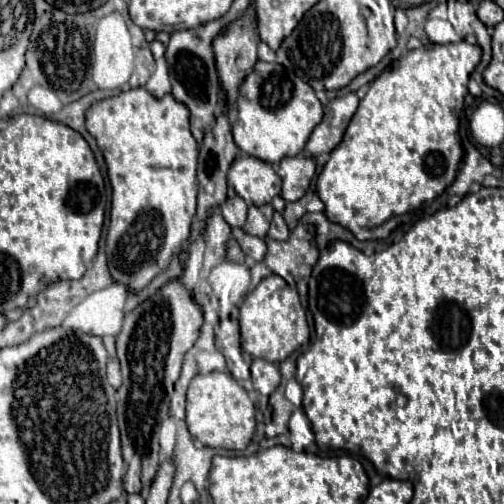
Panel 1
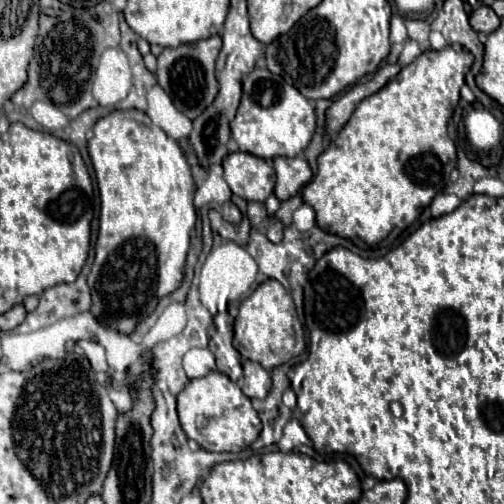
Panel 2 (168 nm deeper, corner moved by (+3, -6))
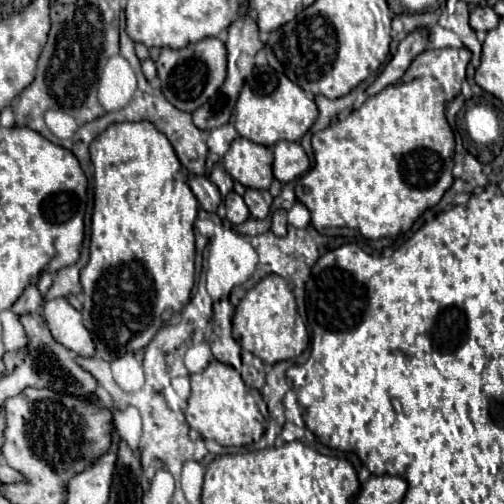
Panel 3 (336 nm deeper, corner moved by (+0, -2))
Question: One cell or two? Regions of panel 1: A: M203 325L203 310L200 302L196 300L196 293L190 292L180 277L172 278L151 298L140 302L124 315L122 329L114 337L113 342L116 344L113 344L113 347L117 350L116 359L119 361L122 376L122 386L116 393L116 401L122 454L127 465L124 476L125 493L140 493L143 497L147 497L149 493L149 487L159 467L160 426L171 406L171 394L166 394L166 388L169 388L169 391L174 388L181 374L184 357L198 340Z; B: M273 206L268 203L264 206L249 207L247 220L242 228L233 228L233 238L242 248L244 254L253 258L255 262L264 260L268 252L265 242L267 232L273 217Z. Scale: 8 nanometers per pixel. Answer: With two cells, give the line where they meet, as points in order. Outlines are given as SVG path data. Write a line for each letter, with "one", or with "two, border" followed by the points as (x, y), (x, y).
A: one
B: two, border (240, 228), (252, 235), (264, 239)

